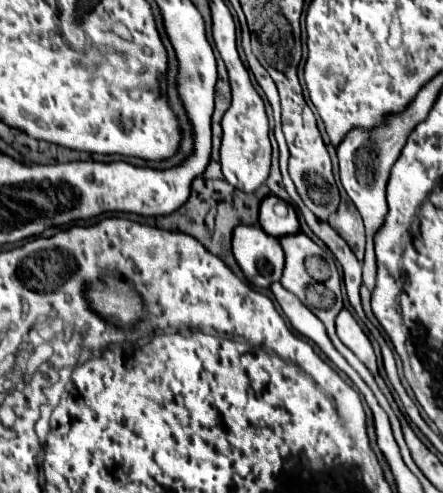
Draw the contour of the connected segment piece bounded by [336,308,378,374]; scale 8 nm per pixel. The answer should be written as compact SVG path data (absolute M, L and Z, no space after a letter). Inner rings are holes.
M346 308L336 318L336 330L338 330L340 340L368 366L368 370L372 374L378 374L374 348L372 348L368 336L364 334L364 330L358 326L358 322L354 320L354 316Z

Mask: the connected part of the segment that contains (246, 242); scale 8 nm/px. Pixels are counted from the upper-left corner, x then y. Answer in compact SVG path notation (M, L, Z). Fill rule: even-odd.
M238 226L234 230L232 248L236 262L250 284L268 288L272 282L280 280L284 270L282 246L260 226Z

